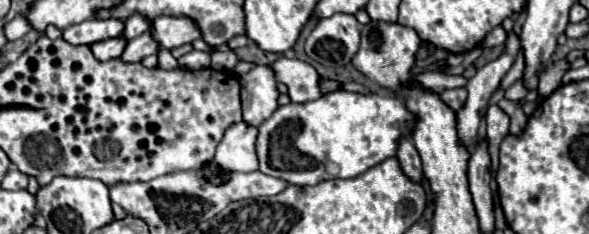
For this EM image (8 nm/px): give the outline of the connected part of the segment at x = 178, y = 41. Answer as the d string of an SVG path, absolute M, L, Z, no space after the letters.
M158 16L152 22L152 34L160 42L160 48L178 48L182 44L202 38L202 32L194 20L188 16Z

